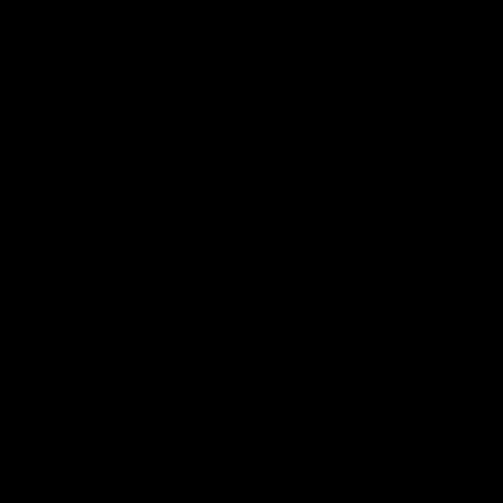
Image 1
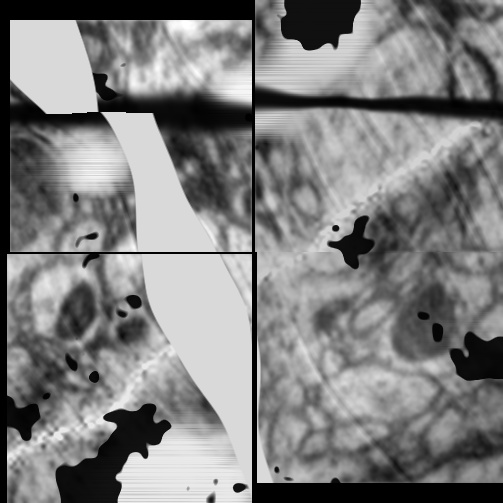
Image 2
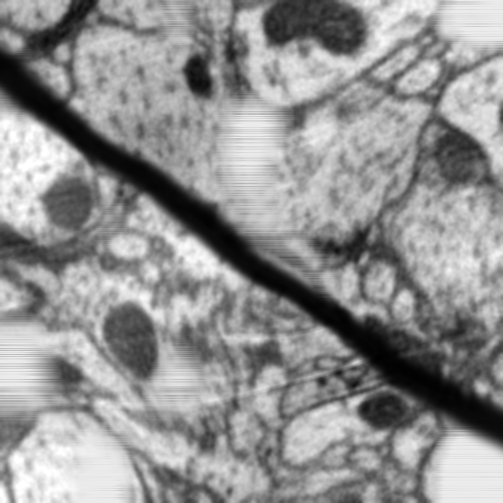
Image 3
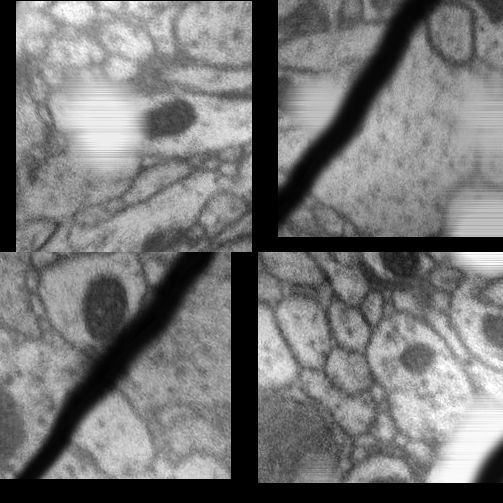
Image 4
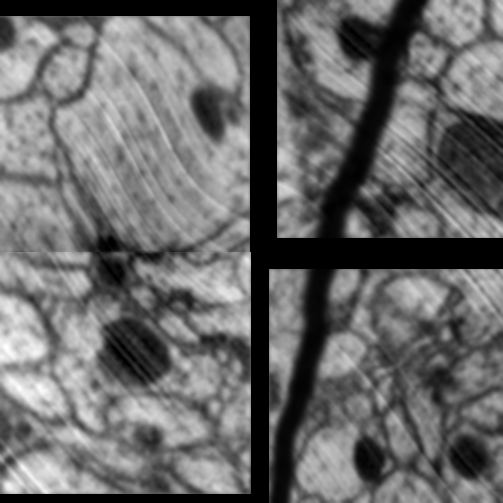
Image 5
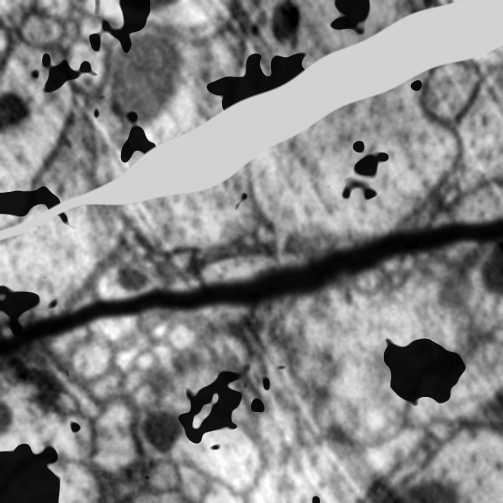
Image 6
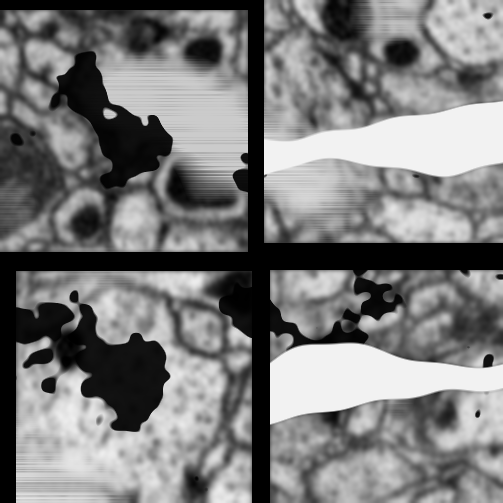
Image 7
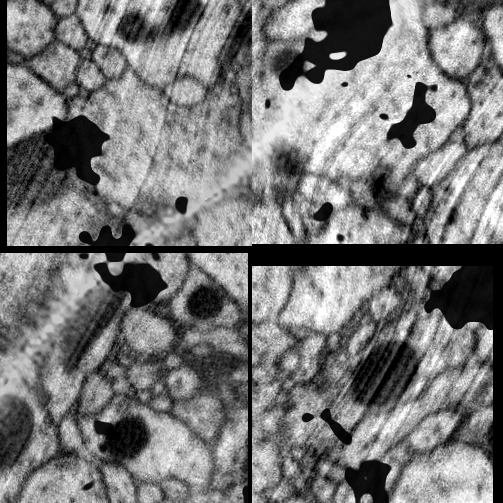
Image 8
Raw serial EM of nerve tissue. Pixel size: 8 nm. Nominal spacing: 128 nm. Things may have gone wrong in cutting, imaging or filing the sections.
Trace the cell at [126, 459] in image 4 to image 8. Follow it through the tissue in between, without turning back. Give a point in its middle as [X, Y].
[149, 447]

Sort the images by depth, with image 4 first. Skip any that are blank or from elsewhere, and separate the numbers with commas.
4, 7, 2, 5, 8, 3, 6

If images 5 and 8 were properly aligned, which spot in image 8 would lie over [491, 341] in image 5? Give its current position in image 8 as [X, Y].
[3, 330]

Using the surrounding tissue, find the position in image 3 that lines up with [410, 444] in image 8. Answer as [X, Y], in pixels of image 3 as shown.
[111, 427]

